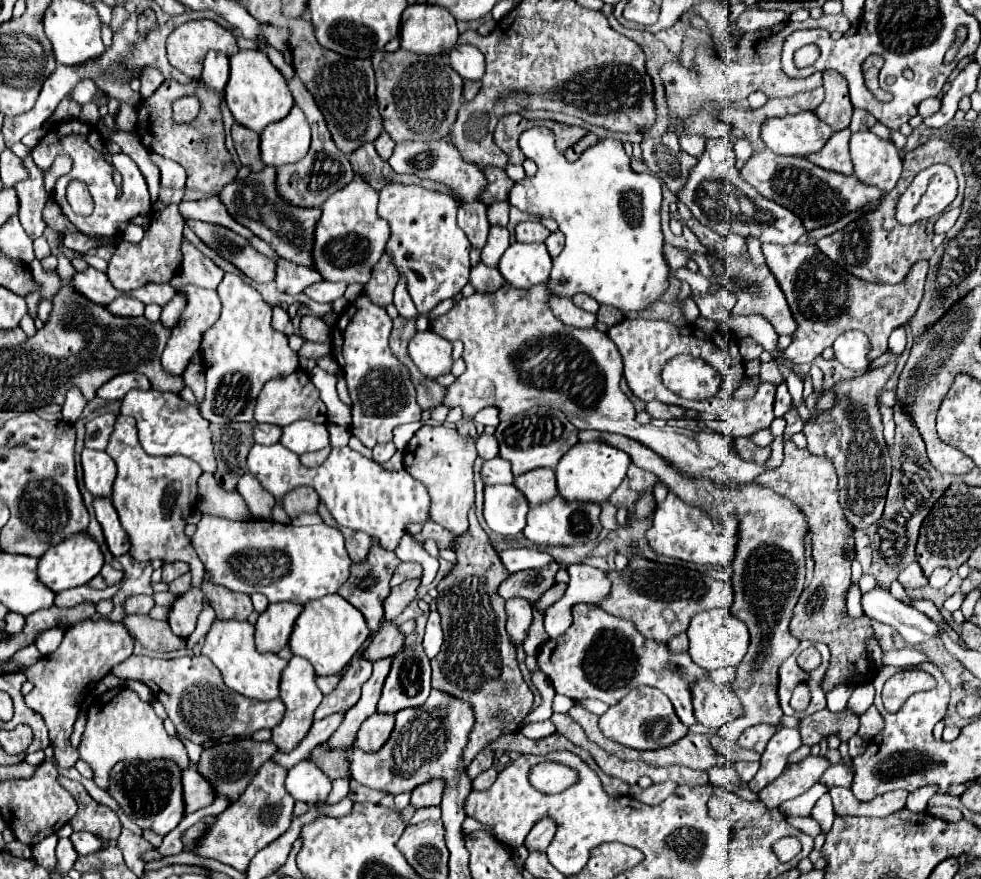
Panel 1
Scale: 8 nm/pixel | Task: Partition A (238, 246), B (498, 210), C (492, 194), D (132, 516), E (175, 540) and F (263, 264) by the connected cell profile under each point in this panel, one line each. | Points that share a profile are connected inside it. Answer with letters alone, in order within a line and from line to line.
A F
B
C
D E

